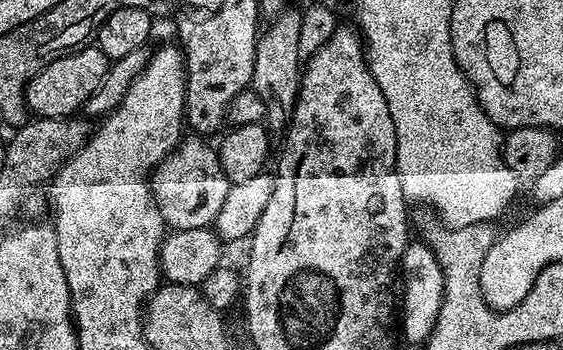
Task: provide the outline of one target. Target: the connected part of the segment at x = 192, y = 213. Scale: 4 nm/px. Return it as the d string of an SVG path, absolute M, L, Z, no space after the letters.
M186 136L151 177L155 203L166 226L173 231L210 228L216 222L219 207L223 207L223 199L227 199L231 183L221 166L218 150L201 141L204 140L200 136Z

